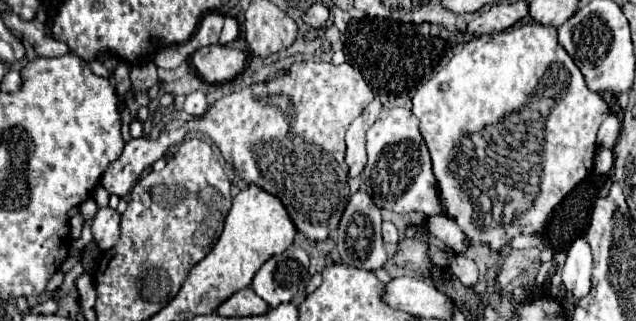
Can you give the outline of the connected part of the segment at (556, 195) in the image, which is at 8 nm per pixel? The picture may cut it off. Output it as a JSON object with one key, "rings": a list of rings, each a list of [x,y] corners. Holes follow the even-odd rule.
{"rings":[[[527,23],[527,25],[515,25],[507,31],[485,35],[485,37],[475,37],[471,39],[459,53],[453,55],[453,59],[437,73],[433,75],[425,85],[417,89],[413,95],[413,115],[419,119],[419,131],[427,143],[427,149],[431,153],[433,161],[433,175],[437,179],[437,189],[439,189],[439,207],[441,211],[457,221],[461,231],[467,235],[467,243],[481,243],[489,247],[493,253],[499,253],[507,243],[511,243],[513,235],[529,235],[529,233],[539,233],[545,229],[553,209],[567,197],[567,193],[573,191],[577,183],[581,183],[587,173],[593,167],[593,157],[595,157],[595,135],[601,125],[601,121],[611,113],[607,101],[599,95],[587,89],[585,79],[581,77],[581,71],[573,63],[573,59],[561,49],[557,43],[557,29],[555,27],[543,27],[539,23]],[[551,67],[551,89],[539,89],[539,81]]]}

